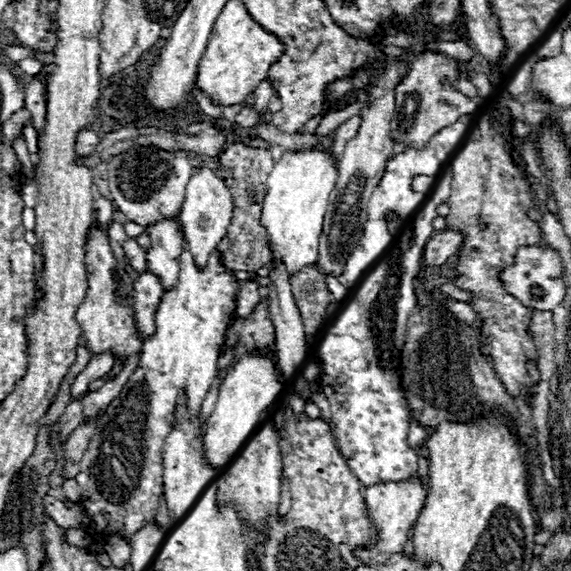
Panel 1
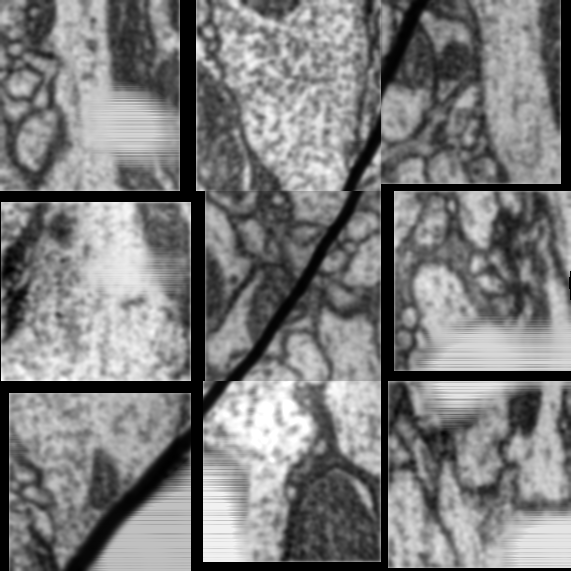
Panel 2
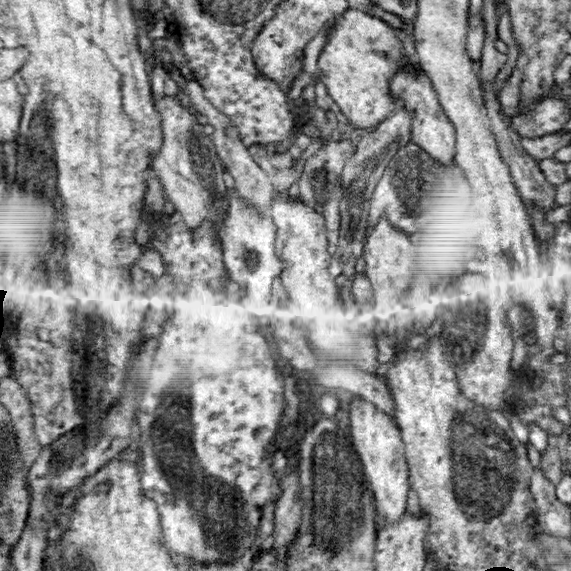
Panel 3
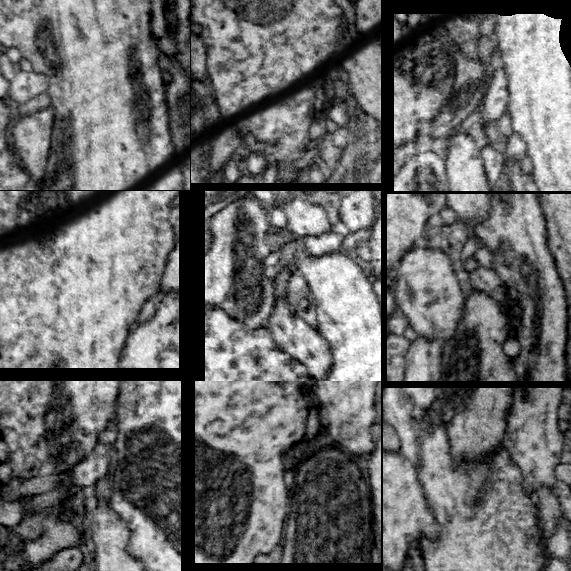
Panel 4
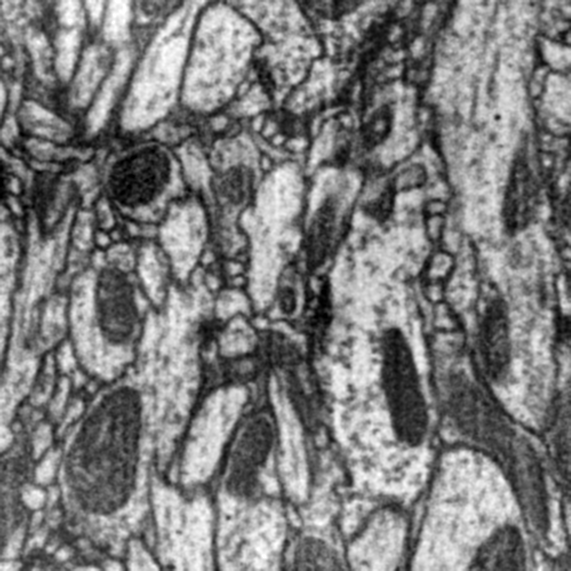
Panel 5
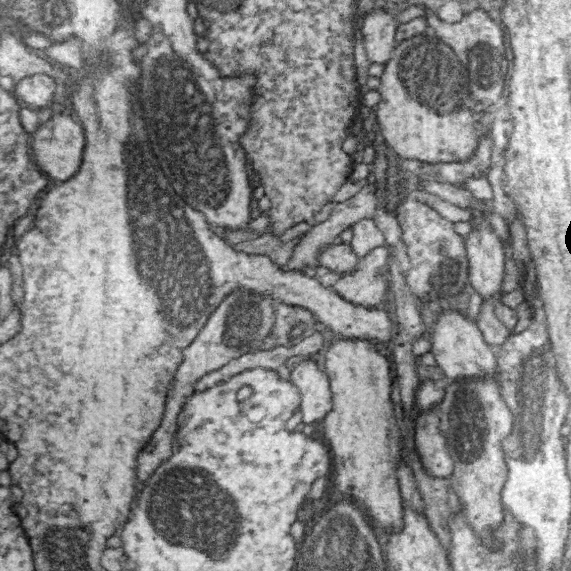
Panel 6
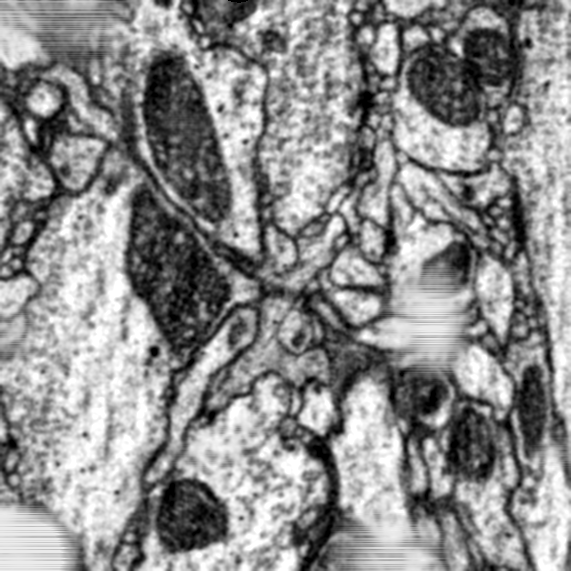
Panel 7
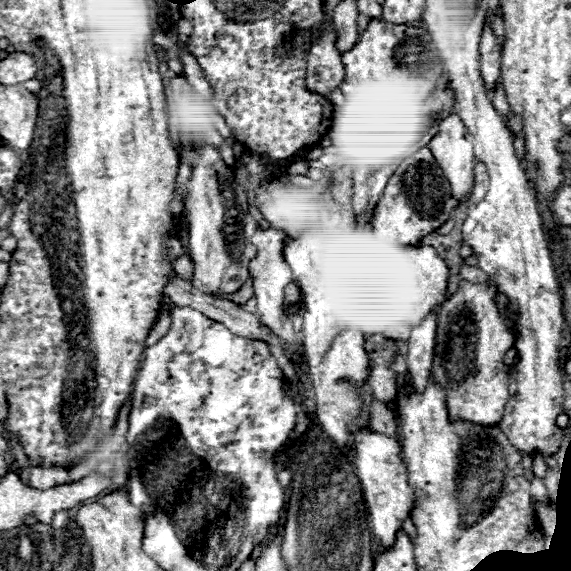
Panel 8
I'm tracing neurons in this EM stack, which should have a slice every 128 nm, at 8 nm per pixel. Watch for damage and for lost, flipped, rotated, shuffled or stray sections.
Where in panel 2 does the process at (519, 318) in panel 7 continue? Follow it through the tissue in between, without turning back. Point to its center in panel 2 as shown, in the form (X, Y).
(492, 285)

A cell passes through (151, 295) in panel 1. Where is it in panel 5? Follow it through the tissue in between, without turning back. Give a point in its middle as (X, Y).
(140, 303)

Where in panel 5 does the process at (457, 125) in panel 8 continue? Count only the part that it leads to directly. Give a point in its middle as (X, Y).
(155, 86)

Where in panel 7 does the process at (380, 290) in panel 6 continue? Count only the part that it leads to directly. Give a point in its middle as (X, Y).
(358, 308)

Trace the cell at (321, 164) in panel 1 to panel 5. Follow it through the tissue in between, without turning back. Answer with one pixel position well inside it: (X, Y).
(269, 224)

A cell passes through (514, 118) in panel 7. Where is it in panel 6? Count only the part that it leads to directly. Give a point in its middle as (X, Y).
(502, 130)

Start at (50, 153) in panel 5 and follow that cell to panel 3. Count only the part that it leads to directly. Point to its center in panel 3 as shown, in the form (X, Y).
(540, 148)

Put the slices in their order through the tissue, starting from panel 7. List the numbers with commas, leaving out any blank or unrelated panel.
7, 6, 2, 4, 8, 3, 5, 1

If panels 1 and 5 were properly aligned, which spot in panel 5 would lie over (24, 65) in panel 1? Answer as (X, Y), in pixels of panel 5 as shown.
(18, 60)

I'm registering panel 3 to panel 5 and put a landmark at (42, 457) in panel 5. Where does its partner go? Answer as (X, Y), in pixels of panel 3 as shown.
(538, 457)

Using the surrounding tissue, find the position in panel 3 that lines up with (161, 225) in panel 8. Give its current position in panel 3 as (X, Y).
(151, 225)

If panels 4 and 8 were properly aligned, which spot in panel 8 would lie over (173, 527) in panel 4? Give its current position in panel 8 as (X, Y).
(187, 534)

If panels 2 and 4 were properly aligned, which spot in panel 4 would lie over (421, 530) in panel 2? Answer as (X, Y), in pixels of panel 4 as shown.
(419, 538)

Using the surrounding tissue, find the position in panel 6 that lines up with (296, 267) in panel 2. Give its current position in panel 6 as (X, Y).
(270, 259)

